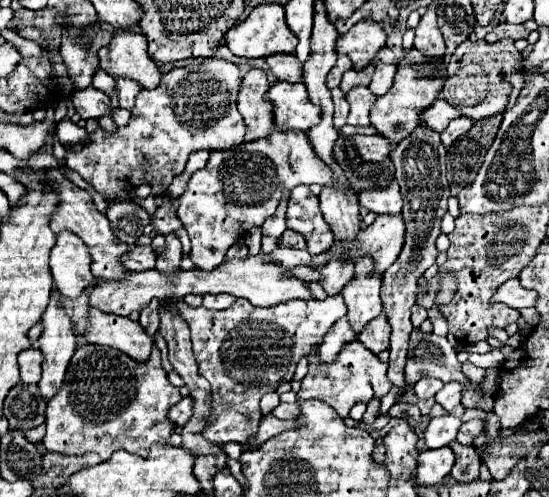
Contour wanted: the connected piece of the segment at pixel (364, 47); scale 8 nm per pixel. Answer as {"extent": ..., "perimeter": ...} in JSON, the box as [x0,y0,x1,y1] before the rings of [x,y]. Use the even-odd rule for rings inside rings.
{"extent":[337,19,387,69],"perimeter":[[[365,19],[353,25],[345,35],[337,37],[339,55],[347,55],[353,61],[353,69],[365,69],[379,49],[385,47],[387,35],[377,21]]]}

